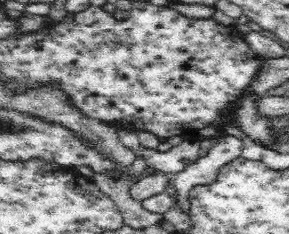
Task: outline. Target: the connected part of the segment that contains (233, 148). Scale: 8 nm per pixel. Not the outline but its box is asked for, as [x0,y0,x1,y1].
[173,136,243,213]

